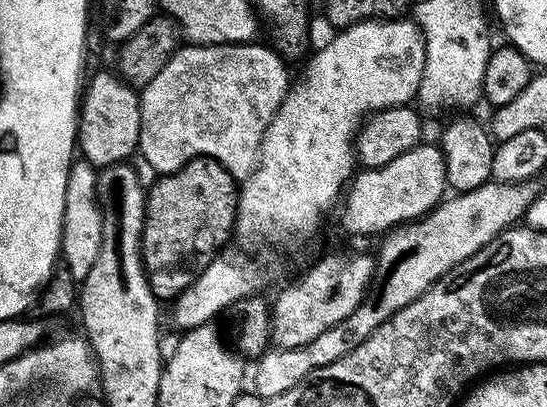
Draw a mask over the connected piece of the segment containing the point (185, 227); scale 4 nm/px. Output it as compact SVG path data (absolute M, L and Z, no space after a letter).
M207 156L192 158L180 170L157 179L146 194L142 265L152 294L159 301L172 302L232 240L238 217L239 185L220 161Z

